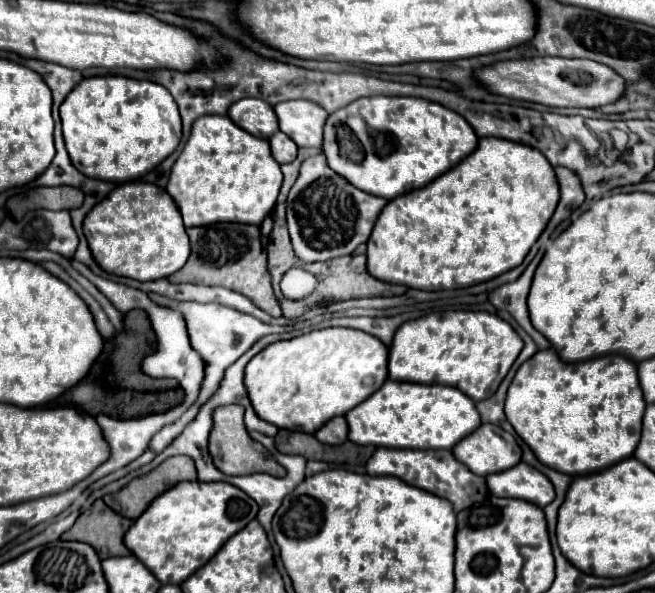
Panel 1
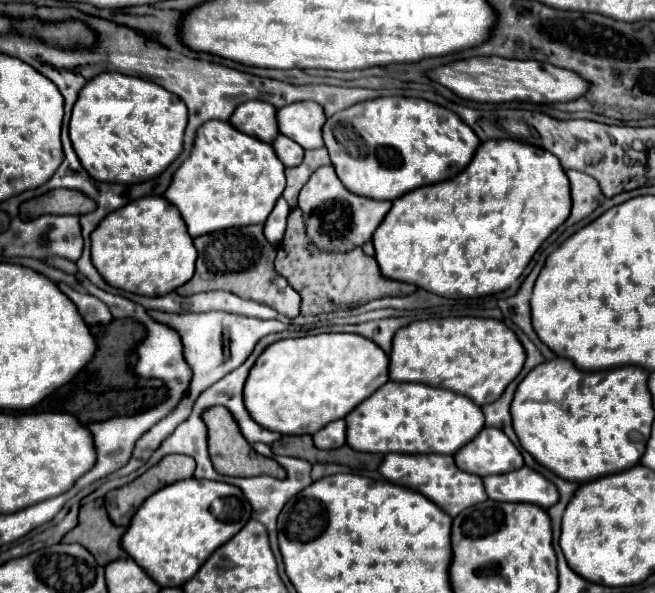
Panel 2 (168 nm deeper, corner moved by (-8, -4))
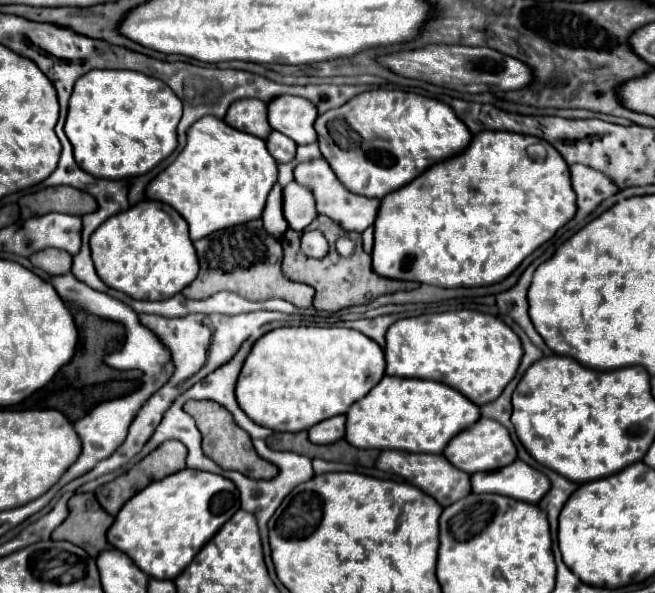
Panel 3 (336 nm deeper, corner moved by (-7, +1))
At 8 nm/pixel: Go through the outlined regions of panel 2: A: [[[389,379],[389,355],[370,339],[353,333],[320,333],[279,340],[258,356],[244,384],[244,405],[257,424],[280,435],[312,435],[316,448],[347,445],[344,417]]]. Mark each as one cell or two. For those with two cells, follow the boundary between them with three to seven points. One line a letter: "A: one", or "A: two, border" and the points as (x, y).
A: two, border (343, 419), (334, 419), (312, 435)

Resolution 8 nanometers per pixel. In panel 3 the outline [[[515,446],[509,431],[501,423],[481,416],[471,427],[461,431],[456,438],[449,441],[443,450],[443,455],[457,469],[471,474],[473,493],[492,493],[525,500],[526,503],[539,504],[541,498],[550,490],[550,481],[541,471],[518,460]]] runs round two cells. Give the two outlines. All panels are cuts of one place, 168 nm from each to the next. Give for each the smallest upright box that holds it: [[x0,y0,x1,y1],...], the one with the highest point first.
[[443,416,518,473],[470,460,551,504]]

